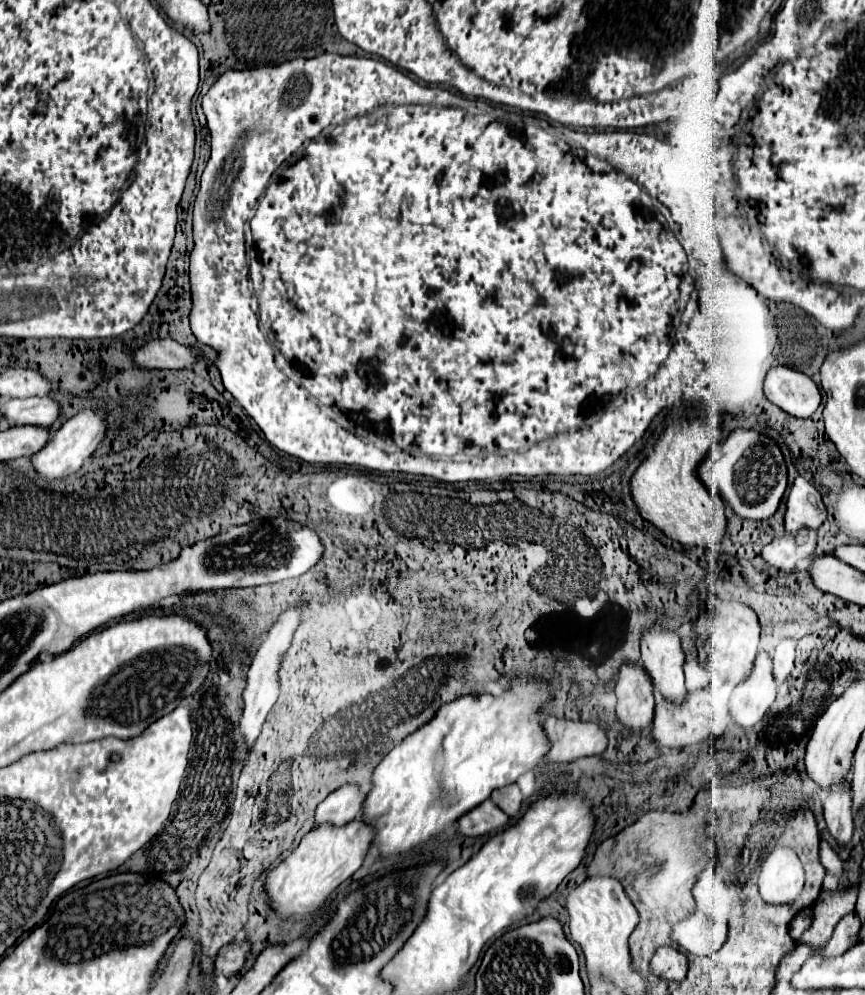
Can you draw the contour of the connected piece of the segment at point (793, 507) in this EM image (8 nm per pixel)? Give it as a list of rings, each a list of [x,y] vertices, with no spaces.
[[[797,477],[787,495],[785,529],[787,531],[797,531],[801,527],[819,529],[825,517],[827,517],[827,511],[823,507],[819,491],[803,477]]]

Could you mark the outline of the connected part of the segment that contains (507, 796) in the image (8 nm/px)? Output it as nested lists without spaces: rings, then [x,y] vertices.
[[[507,785],[503,789],[495,789],[491,793],[491,801],[503,809],[509,817],[519,817],[519,809],[521,809],[521,801],[523,801],[523,795],[519,791],[517,785]]]

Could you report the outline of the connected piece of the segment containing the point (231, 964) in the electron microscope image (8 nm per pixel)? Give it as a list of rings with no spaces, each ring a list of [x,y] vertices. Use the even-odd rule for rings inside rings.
[[[235,939],[231,945],[227,945],[225,951],[217,953],[217,961],[221,961],[221,965],[225,967],[227,977],[241,971],[247,953],[249,953],[249,945],[243,939]]]

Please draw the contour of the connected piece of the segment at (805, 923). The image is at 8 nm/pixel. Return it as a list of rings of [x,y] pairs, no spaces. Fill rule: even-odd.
[[[813,913],[809,915],[809,917],[805,917],[805,915],[797,915],[793,921],[791,921],[791,937],[797,941],[809,927],[811,927],[811,923],[813,923]]]

